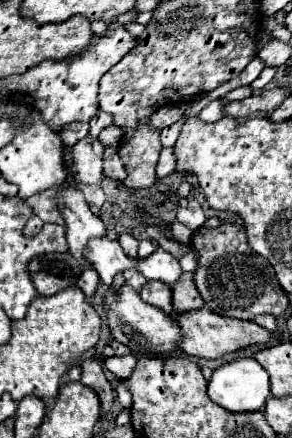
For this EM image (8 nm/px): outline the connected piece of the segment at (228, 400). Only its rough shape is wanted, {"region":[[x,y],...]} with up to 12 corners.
{"region":[[242,358],[214,370],[208,396],[230,412],[264,410],[268,372]]}

